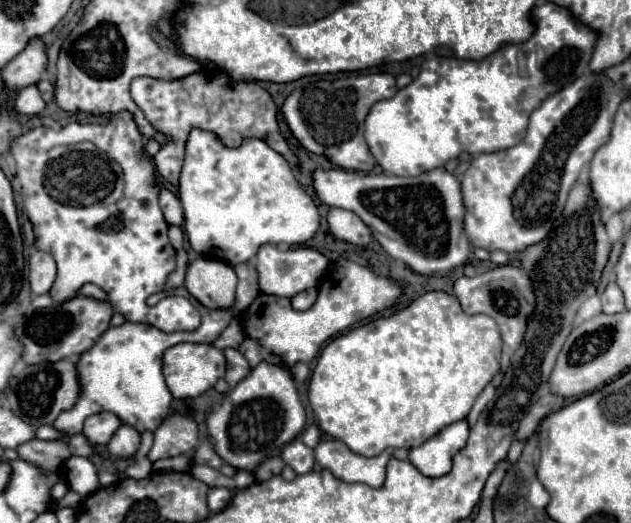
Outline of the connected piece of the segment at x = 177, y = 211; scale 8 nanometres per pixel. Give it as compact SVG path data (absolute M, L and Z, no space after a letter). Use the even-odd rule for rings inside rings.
M155 179L155 185L159 187L159 205L163 209L167 223L169 225L183 225L183 209L181 209L177 195L173 195L169 189L165 189L157 179Z

